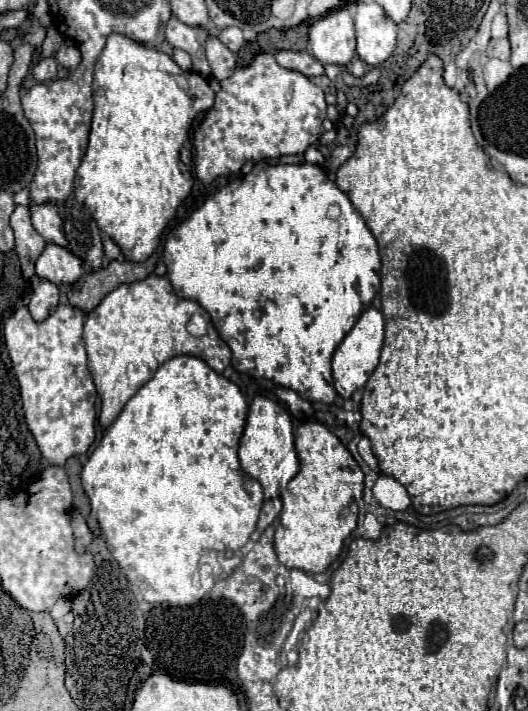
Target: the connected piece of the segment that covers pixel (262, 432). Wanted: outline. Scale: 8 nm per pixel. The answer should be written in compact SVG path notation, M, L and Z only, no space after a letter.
M257 396L252 400L247 425L239 443L239 463L247 475L261 483L265 501L281 497L287 483L297 475L299 459L293 445L293 425L289 411L279 401Z

